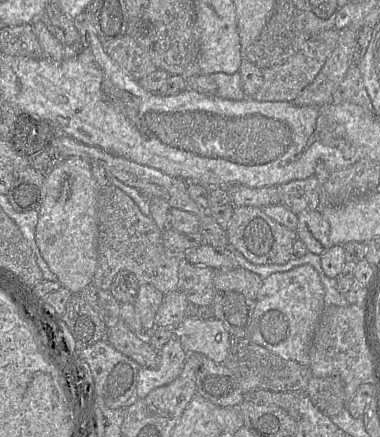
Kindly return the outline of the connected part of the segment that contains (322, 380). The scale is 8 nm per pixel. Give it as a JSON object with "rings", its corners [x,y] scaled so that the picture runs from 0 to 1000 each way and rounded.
{"rings":[[[821,860],[803,899],[826,929],[863,954],[889,950],[908,934],[905,876],[892,860]]]}

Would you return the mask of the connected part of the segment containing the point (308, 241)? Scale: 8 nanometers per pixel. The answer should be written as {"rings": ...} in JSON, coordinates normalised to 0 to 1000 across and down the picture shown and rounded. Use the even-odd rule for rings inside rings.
{"rings":[[[845,481],[795,483],[784,492],[779,531],[811,574],[845,584],[871,556],[866,551],[868,515]]]}

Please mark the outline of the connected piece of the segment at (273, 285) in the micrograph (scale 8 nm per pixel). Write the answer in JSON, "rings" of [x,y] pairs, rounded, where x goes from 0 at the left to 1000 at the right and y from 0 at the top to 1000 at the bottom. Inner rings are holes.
{"rings":[[[800,604],[692,638],[658,744],[658,776],[750,824],[813,838],[813,803],[855,703],[855,661],[824,609]]]}

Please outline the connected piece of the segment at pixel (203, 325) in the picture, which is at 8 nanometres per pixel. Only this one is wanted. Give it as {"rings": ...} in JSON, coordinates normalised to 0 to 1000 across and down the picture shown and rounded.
{"rings":[[[487,725],[463,751],[463,769],[489,808],[529,808],[574,833],[600,817],[605,764],[579,732]]]}

